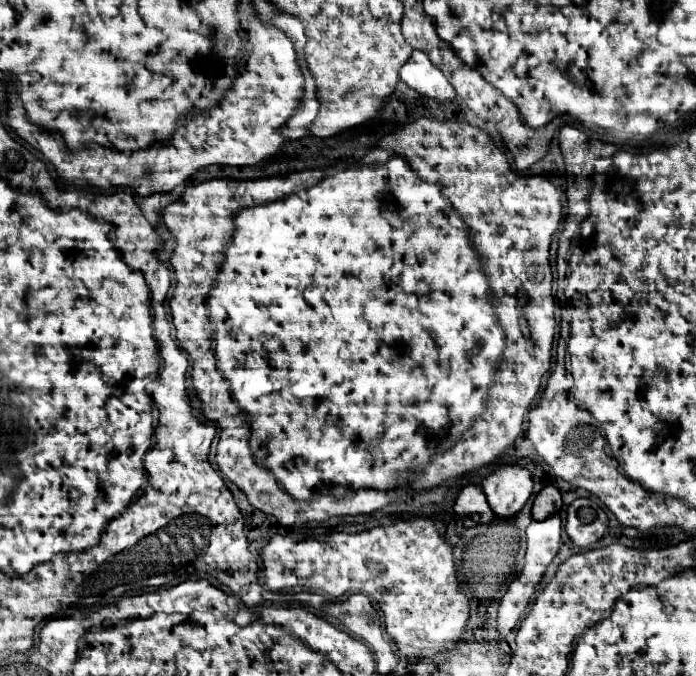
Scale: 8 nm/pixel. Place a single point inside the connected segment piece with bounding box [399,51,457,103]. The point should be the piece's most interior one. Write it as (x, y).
(419, 73)

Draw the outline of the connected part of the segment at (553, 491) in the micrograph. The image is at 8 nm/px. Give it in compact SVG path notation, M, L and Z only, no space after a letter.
M547 485L547 487L543 487L543 489L537 493L537 497L535 497L535 501L533 501L531 515L533 515L535 521L543 521L543 519L547 519L549 515L561 511L561 505L563 505L563 503L561 503L561 493L559 493L559 489L557 489L555 485Z

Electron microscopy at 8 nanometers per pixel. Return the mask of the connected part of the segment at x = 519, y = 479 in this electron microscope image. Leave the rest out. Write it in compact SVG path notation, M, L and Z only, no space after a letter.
M509 465L499 467L495 473L485 477L481 487L491 511L501 519L509 519L515 517L527 503L533 481L527 469Z

